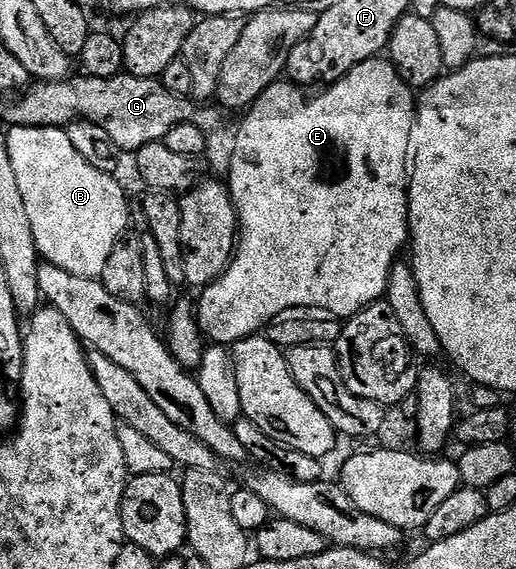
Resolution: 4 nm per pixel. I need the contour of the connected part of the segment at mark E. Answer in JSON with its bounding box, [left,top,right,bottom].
[196,59,416,347]

